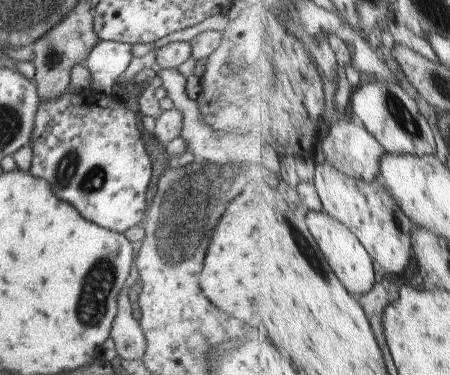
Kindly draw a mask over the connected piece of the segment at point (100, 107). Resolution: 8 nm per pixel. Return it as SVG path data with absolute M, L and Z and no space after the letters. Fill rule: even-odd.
M68 88L61 97L57 97L53 101L40 101L35 118L35 125L31 134L30 146L32 148L32 163L29 170L30 174L37 179L44 179L52 186L52 190L56 192L56 196L60 196L62 200L68 200L68 204L76 206L78 212L86 218L86 220L92 220L94 224L98 224L105 229L116 231L117 233L126 232L128 228L138 224L140 220L145 216L146 209L146 190L148 190L148 184L152 180L152 164L146 153L146 146L142 141L142 134L136 119L140 118L138 111L131 111L128 109L119 99L101 96L92 93L80 92L74 93Z

